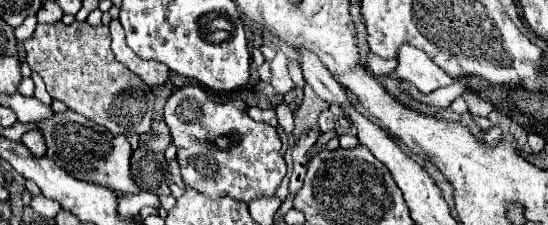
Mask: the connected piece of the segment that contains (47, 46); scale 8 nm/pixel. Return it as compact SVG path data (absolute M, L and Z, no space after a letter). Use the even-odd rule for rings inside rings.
M61 20L55 24L37 24L35 34L29 40L25 40L25 52L27 52L27 64L43 78L51 98L61 100L63 104L67 104L67 108L105 126L115 136L143 134L151 128L153 100L155 100L153 92L129 68L125 68L121 62L115 60L111 52L111 38L107 26L93 28L87 22L77 22L77 20L71 24L63 24Z

